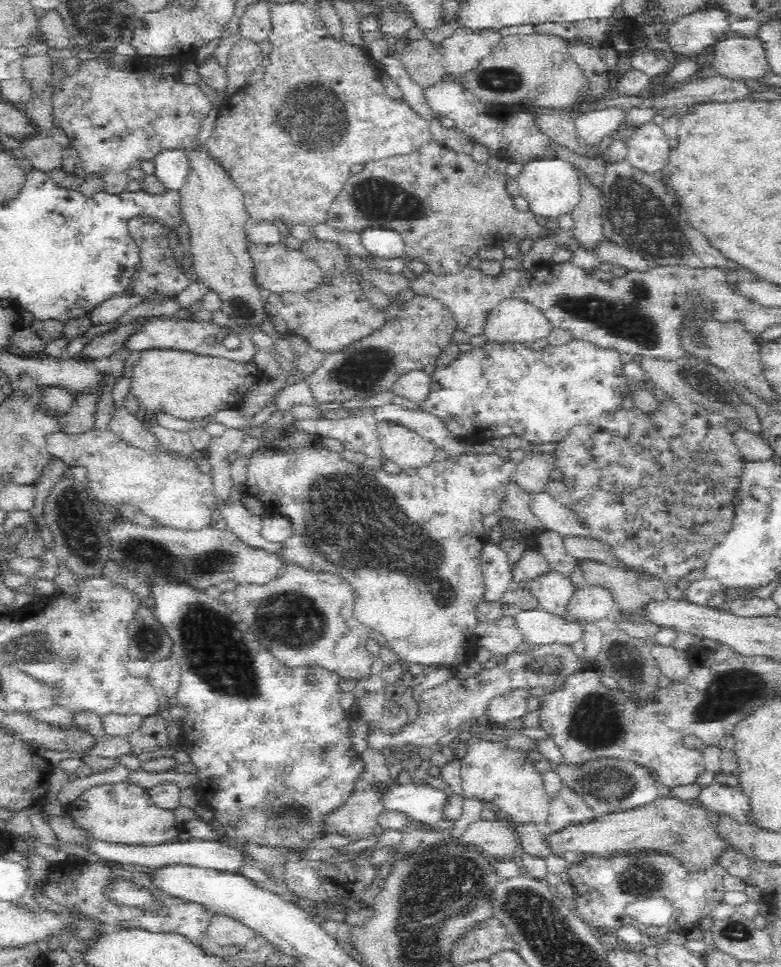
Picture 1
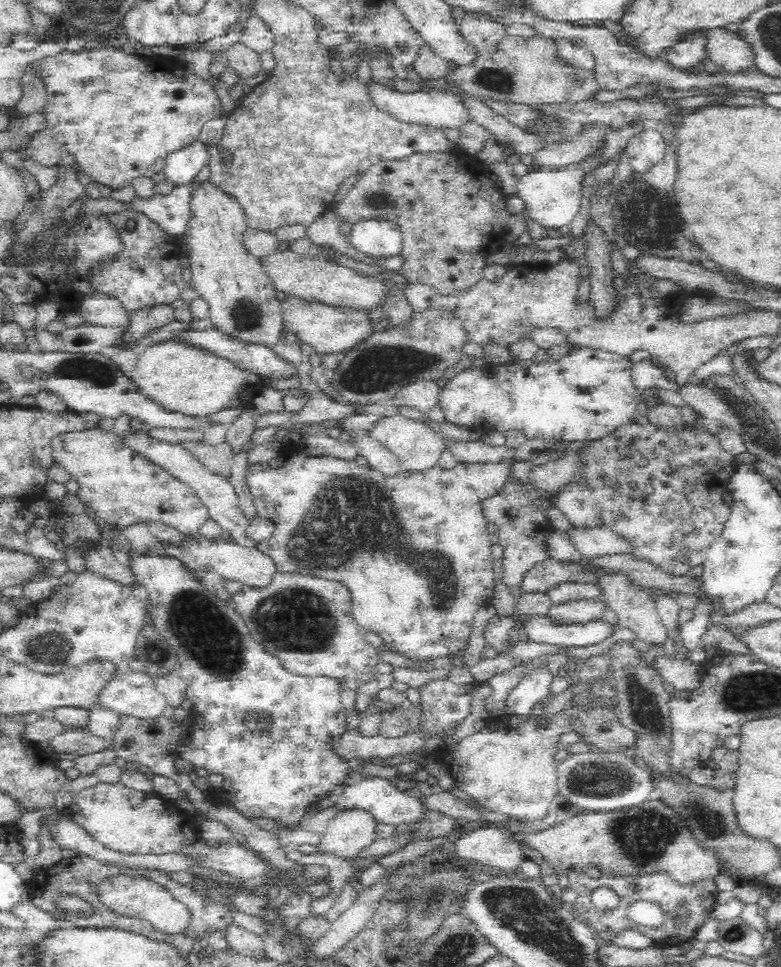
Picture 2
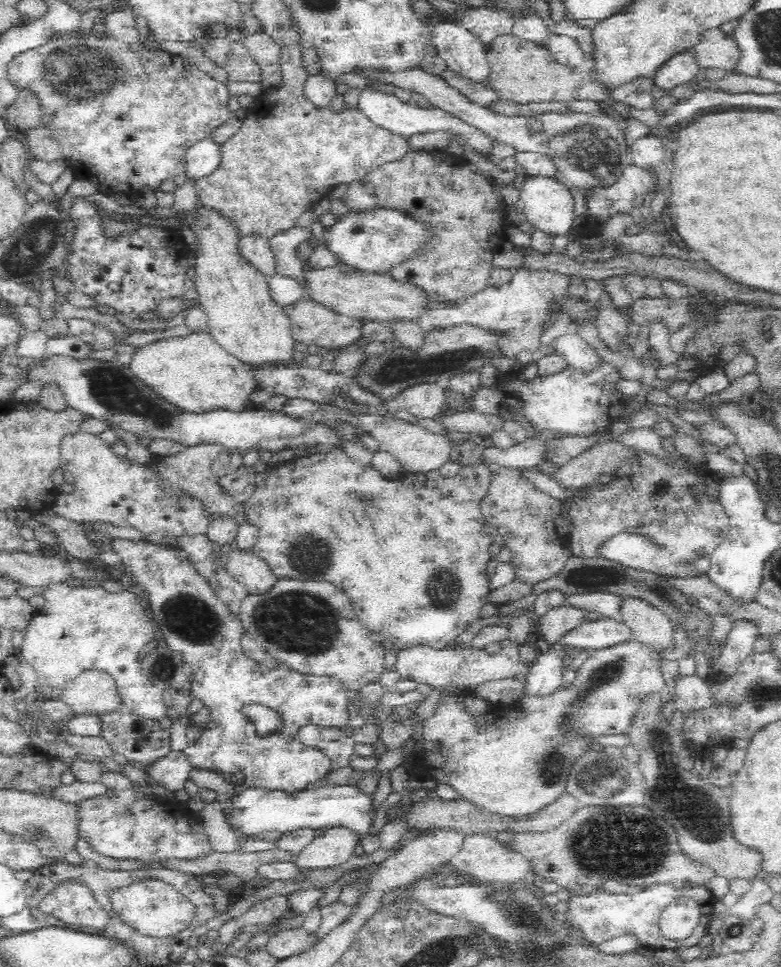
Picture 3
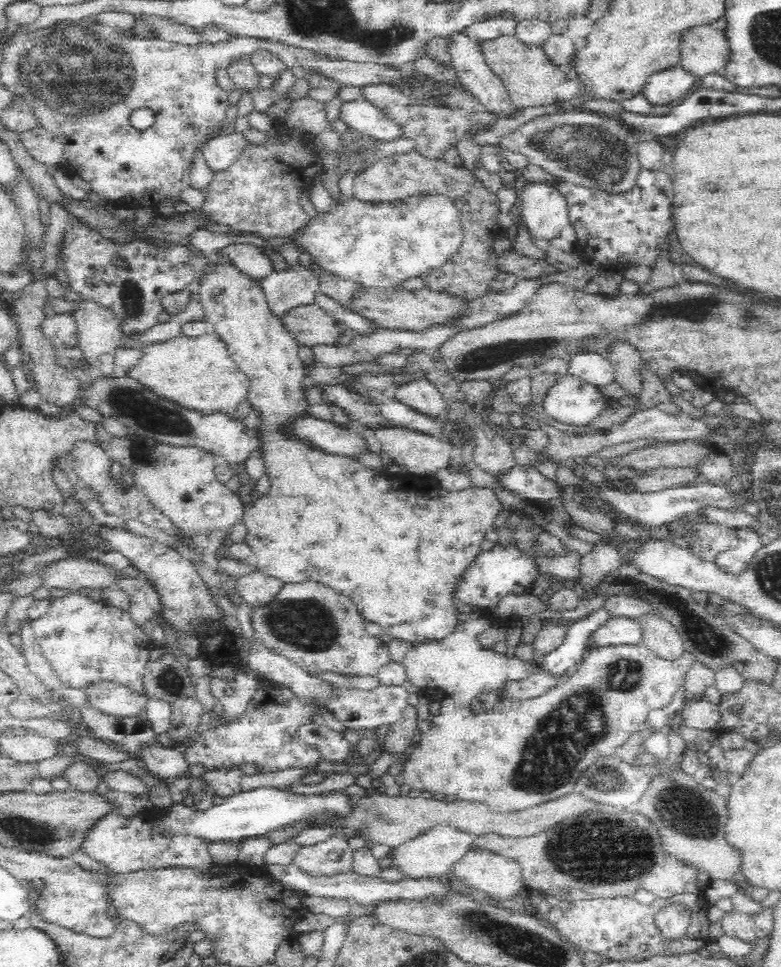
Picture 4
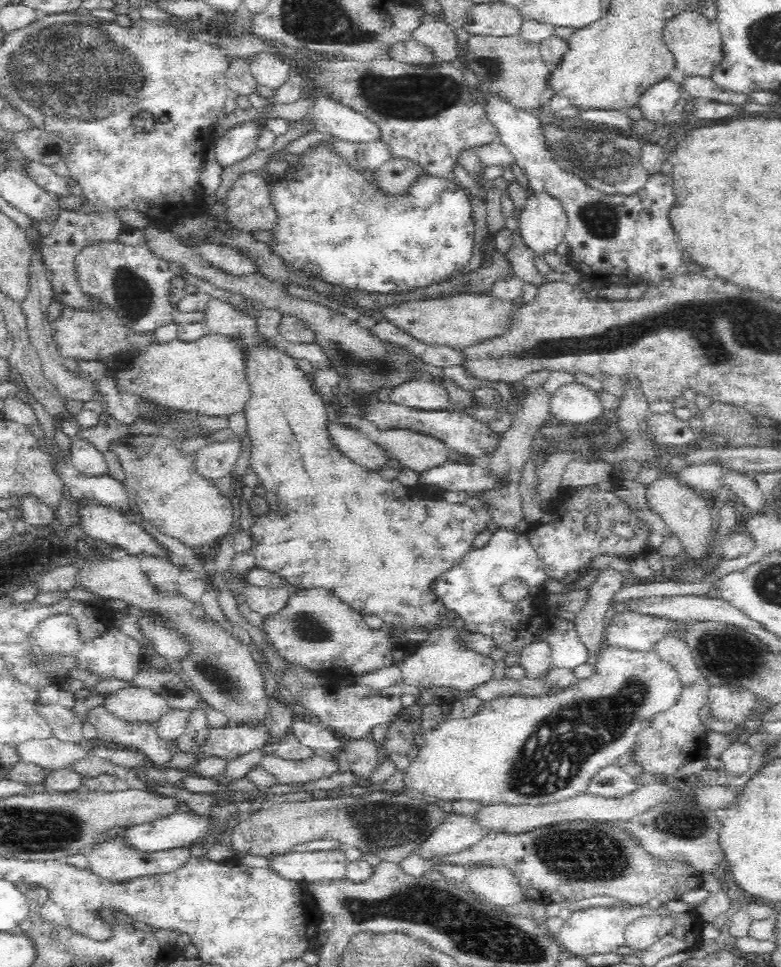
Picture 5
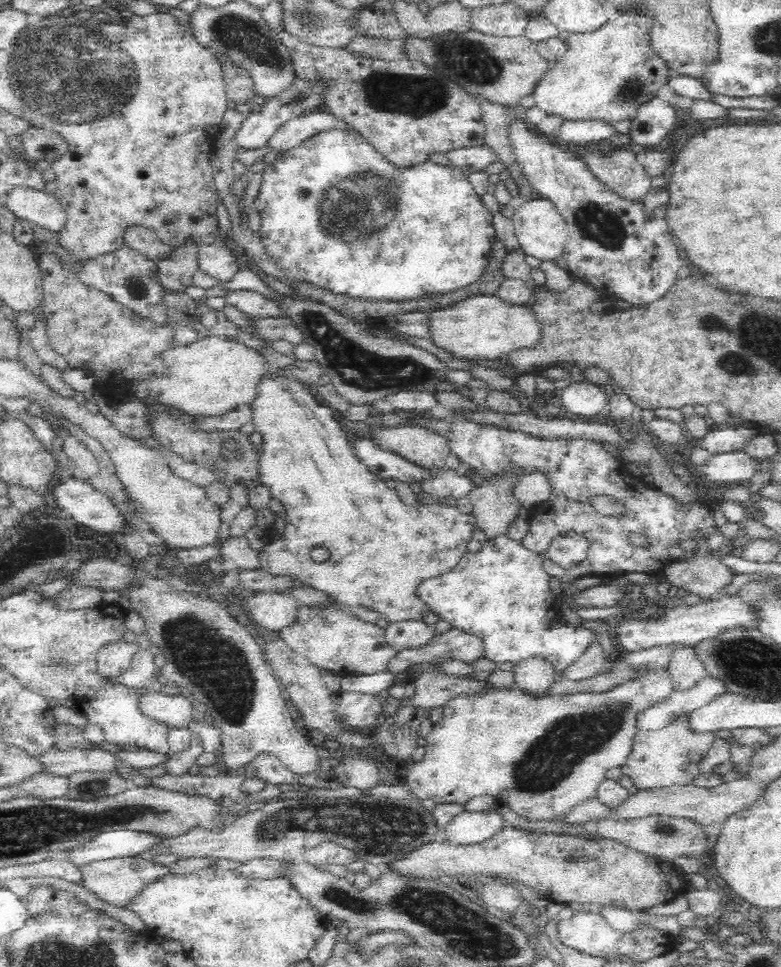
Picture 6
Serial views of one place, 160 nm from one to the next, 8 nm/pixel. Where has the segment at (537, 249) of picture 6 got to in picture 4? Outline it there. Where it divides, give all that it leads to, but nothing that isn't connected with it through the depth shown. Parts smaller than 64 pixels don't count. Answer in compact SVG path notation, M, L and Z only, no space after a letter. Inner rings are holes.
M525 183L518 190L521 216L527 232L536 240L557 238L569 224L565 196L554 184Z

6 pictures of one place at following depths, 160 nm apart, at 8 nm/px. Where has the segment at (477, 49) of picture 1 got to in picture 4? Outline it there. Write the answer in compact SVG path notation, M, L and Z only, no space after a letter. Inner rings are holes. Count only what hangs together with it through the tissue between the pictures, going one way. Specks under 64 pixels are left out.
M495 13L489 15L480 22L471 24L464 33L480 43L498 39L498 36L515 35L517 21L514 20L510 13Z

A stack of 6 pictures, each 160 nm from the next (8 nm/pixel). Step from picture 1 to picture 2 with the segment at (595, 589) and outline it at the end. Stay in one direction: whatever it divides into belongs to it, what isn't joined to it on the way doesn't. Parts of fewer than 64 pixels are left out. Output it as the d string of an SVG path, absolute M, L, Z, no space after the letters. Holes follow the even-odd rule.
M574 599L559 605L552 605L548 615L560 624L586 624L601 620L608 608L602 599Z

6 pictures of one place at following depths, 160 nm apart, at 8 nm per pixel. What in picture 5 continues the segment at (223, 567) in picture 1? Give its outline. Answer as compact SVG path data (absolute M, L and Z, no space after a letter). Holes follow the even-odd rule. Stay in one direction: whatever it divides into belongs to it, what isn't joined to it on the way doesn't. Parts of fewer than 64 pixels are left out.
M246 583L243 592L246 604L252 611L258 612L262 618L278 612L289 597L289 593L290 589L284 585L261 587L250 583Z

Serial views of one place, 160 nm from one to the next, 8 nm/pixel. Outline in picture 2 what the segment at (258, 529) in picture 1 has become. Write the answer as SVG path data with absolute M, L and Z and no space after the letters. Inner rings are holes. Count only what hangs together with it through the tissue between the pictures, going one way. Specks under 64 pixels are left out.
M130 429L122 439L128 448L146 457L154 464L165 468L166 471L172 474L172 476L178 477L184 484L190 485L208 509L209 518L216 520L216 523L221 526L223 531L230 533L230 540L234 540L242 546L256 547L257 542L254 542L252 538L248 538L247 534L250 519L246 518L242 513L238 505L239 499L228 478L214 474L194 457L190 451L184 448L184 445L180 443L170 444L152 438L148 434L148 429L140 430L139 432L134 432L134 430Z

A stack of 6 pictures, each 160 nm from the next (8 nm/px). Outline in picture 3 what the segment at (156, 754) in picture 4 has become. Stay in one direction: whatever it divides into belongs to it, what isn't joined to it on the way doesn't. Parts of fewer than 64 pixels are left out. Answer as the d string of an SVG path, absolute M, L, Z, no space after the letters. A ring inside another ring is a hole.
M172 752L164 759L156 760L145 771L152 784L161 787L164 791L175 793L184 791L186 780L189 779L191 764L183 752Z

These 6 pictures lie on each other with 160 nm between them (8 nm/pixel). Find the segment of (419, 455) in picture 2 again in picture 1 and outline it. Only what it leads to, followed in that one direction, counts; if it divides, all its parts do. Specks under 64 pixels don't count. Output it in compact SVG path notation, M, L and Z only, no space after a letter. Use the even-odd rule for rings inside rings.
M377 421L381 456L397 464L400 469L420 468L429 465L437 446L413 430Z

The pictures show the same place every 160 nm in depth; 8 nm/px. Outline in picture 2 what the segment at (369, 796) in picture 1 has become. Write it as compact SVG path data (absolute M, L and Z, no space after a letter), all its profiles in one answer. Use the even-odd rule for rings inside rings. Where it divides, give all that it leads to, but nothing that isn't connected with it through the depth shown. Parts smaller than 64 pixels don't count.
M360 807L342 809L328 821L318 853L352 858L376 840L376 817Z

